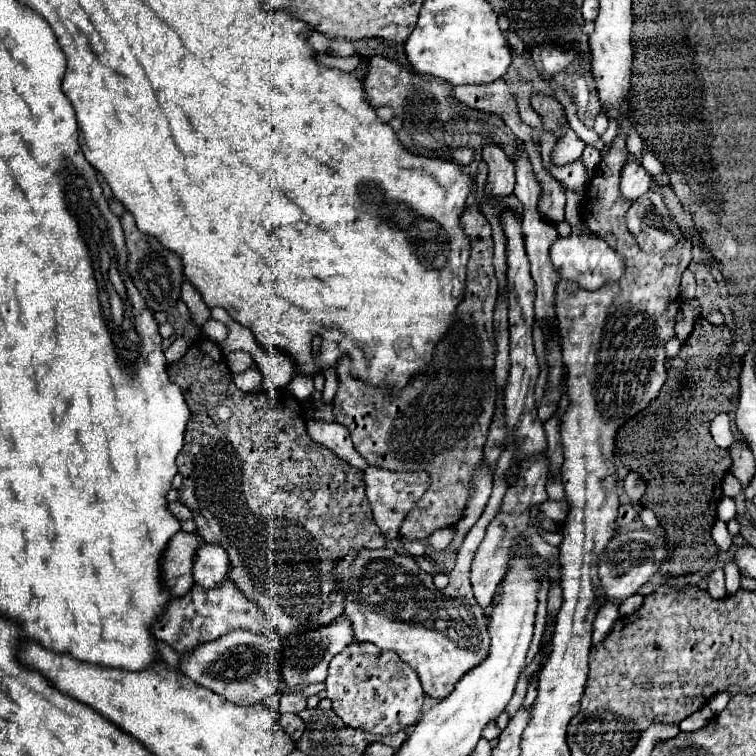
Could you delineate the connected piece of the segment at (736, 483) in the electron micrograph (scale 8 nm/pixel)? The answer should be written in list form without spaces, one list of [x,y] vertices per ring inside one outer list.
[[[728,472],[726,476],[724,476],[724,482],[722,482],[722,488],[724,488],[724,494],[726,496],[730,496],[730,498],[734,498],[740,490],[742,490],[742,486],[740,486],[740,480],[732,474],[732,472]]]

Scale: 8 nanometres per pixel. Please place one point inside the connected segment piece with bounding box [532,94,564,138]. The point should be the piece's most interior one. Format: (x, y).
(551, 110)

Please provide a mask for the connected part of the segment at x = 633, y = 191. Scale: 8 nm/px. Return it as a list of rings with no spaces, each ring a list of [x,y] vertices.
[[[628,162],[620,172],[620,194],[626,200],[636,200],[650,188],[650,174],[642,168],[640,162]]]

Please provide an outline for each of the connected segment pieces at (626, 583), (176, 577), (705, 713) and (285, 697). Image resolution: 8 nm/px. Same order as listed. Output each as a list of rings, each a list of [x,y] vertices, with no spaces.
[[[648,530],[616,532],[614,538],[604,548],[604,552],[600,554],[598,562],[598,576],[600,576],[600,588],[604,592],[604,604],[612,602],[620,606],[626,598],[636,594],[638,588],[644,586],[650,580],[650,576],[660,568],[666,556],[668,556],[666,542],[656,542],[654,534]]]
[[[180,530],[176,536],[172,536],[166,548],[164,566],[162,566],[162,578],[166,580],[166,586],[170,586],[172,594],[184,596],[194,586],[192,568],[194,568],[196,550],[200,548],[200,544],[202,544],[202,538],[194,532],[190,534]]]
[[[704,704],[700,710],[696,710],[696,712],[694,712],[694,714],[690,714],[686,720],[682,720],[682,722],[680,722],[680,730],[684,730],[684,732],[698,730],[698,728],[706,726],[710,718],[712,718],[712,710]]]
[[[282,694],[282,704],[280,704],[280,712],[292,712],[292,714],[300,714],[306,708],[306,698],[302,694]]]

